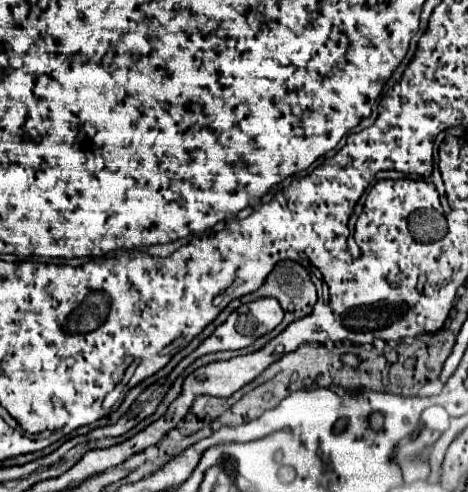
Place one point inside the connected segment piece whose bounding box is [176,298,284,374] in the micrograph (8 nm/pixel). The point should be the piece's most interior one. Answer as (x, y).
(245, 324)

